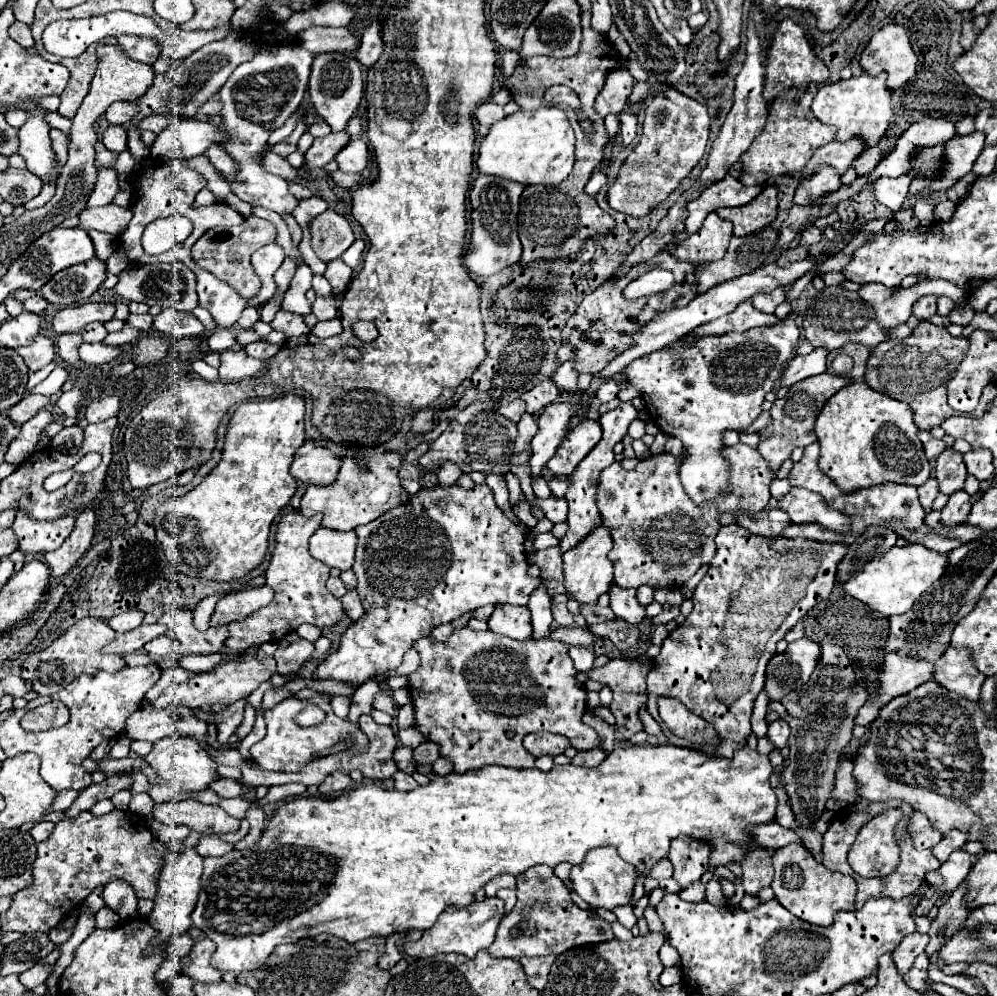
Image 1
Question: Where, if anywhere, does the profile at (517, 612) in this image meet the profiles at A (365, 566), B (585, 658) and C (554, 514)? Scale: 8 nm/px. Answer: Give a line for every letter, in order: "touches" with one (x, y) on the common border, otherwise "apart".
A: touches (510, 604)
B: apart
C: apart

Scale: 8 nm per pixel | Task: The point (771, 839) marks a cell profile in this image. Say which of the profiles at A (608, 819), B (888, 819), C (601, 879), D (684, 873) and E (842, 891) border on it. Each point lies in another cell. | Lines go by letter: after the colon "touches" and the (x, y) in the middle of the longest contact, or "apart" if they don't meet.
A: touches (752, 836)
B: apart
C: apart
D: apart
E: touches (786, 845)

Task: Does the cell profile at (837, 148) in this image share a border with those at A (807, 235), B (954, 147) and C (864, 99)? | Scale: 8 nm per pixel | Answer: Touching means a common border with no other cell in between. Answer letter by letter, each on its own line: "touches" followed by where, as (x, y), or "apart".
A: apart
B: apart
C: touches (851, 137)

